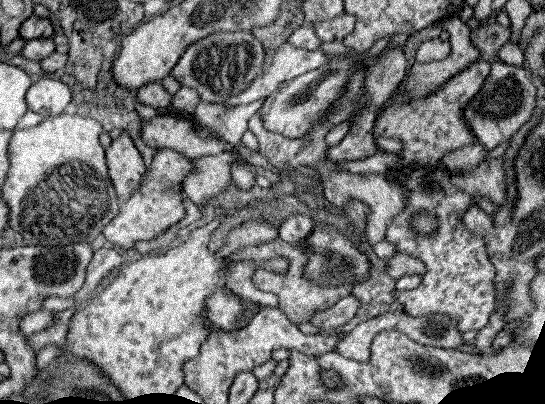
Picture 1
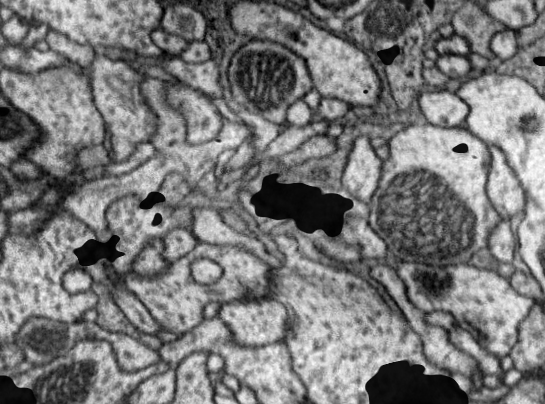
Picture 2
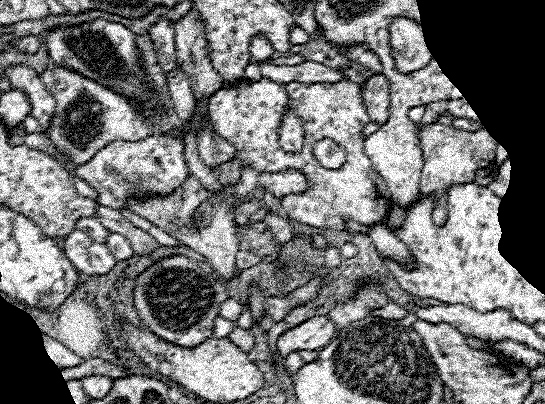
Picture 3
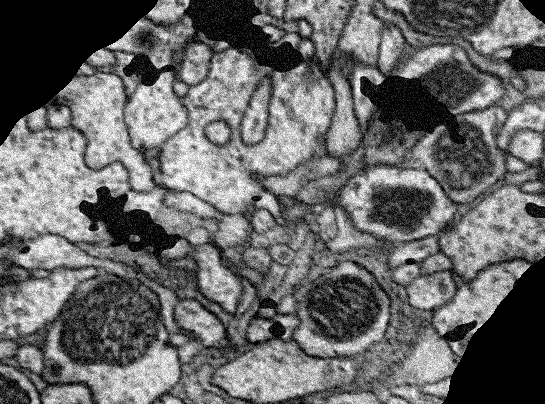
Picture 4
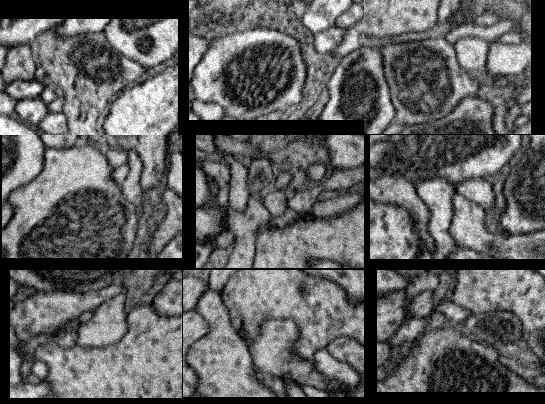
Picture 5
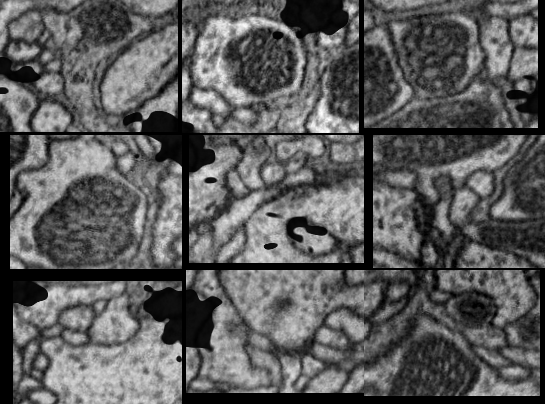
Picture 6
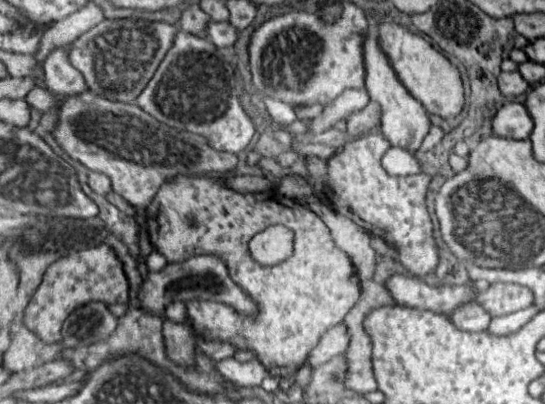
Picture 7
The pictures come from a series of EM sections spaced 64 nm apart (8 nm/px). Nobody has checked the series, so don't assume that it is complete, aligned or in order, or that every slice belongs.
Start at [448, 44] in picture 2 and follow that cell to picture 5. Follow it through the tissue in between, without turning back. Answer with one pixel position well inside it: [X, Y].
[21, 90]

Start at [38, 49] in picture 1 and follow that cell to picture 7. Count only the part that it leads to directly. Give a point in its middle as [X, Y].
[533, 73]

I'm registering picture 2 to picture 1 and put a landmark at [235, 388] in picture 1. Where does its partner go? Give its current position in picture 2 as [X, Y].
[255, 400]

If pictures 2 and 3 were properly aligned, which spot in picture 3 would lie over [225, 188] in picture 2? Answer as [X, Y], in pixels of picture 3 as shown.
[270, 213]

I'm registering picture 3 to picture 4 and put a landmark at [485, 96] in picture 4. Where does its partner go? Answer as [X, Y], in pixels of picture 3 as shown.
[69, 63]

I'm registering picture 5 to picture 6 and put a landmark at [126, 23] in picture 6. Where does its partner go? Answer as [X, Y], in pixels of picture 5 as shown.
[116, 66]

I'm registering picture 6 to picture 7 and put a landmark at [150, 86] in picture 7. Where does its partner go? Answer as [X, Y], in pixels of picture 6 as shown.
[405, 77]

